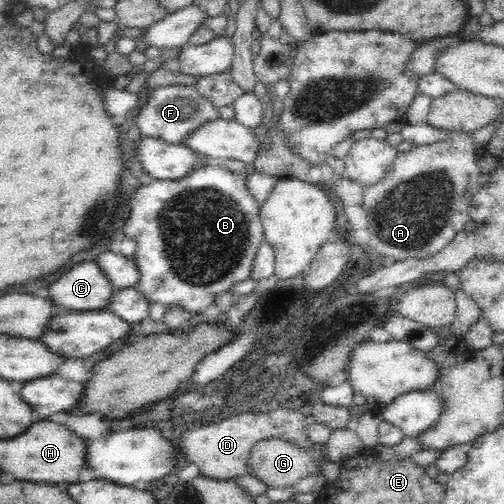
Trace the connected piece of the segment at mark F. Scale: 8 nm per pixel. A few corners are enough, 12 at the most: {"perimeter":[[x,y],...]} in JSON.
{"perimeter":[[194,86],[152,88],[135,117],[142,137],[179,144],[218,118]]}

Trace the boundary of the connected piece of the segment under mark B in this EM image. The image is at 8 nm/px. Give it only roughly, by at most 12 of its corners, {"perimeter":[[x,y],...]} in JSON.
{"perimeter":[[242,174],[129,195],[133,287],[202,313],[264,241]]}

